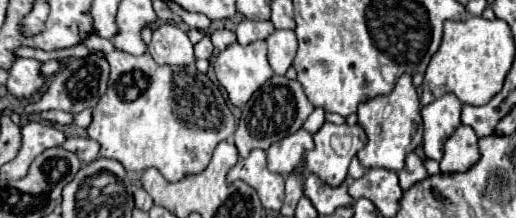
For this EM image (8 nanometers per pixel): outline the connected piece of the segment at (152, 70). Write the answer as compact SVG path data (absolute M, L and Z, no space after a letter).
M95 34L87 36L85 46L89 50L103 52L107 62L111 64L107 92L105 96L101 96L99 104L91 110L93 120L87 126L87 136L101 144L99 156L121 162L127 172L143 172L145 168L153 166L163 174L165 180L177 182L193 172L201 172L209 164L215 146L221 140L233 136L235 120L229 106L223 100L223 94L205 74L197 72L195 66L169 66L169 64L161 66L149 56L149 52L141 56L127 54L115 48L111 40L105 40Z

